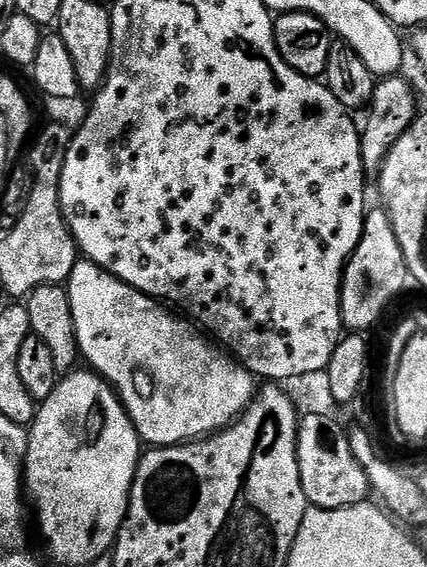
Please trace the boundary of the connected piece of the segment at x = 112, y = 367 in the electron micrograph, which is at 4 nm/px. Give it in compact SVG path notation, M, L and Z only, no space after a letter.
M84 258L78 259L71 270L67 287L80 359L84 363L86 360L89 363L86 365L112 386L146 445L184 444L212 436L229 427L252 404L255 395L253 373L235 362L234 357L222 351L212 339L202 335L188 319L172 316L164 303L135 290Z

